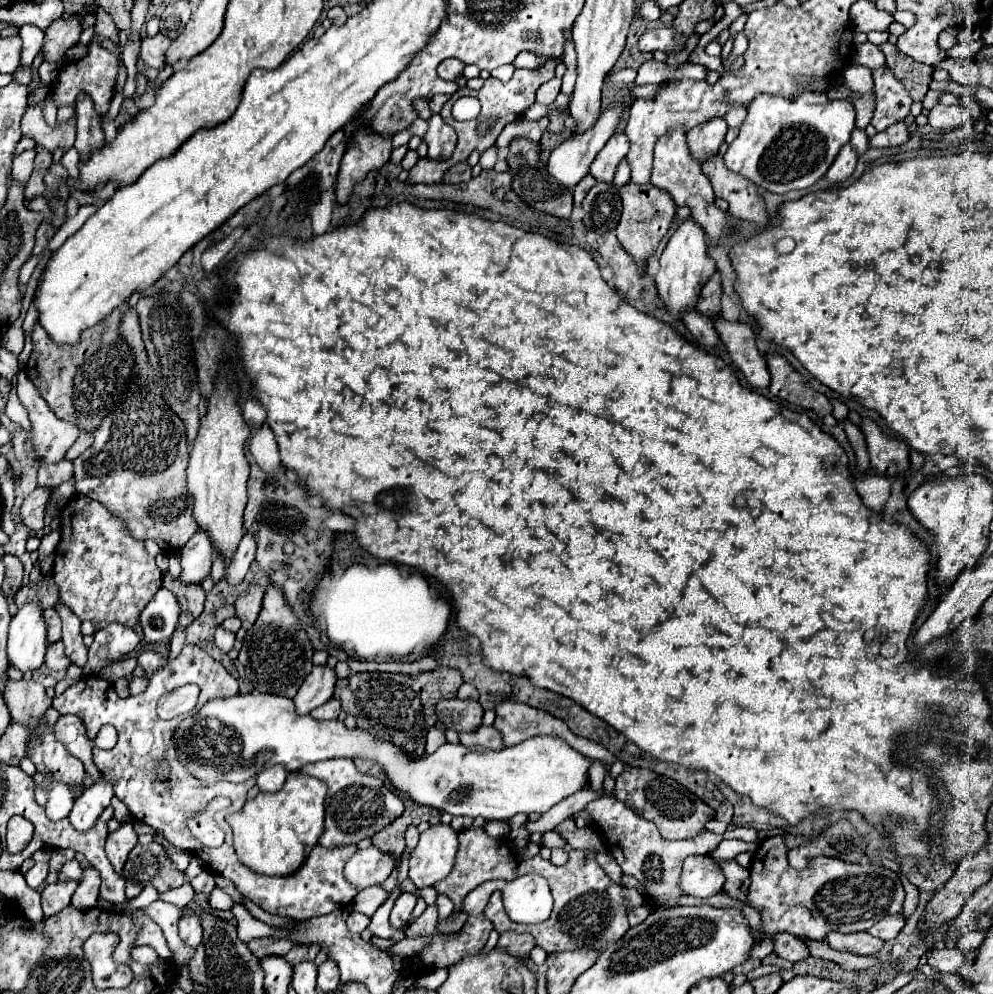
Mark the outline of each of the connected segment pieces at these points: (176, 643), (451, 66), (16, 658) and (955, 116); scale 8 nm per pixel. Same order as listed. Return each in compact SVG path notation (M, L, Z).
M177 629L172 636L170 643L170 653L168 656L168 660L171 661L175 659L181 652L184 647L186 639L186 631L185 629Z
M446 59L438 65L438 75L446 81L454 81L464 69L464 63L462 61L456 61L456 59Z
M36 603L24 605L12 619L8 631L8 661L18 671L36 671L46 655L46 623Z
M934 105L928 113L928 123L934 129L952 129L970 121L970 111L962 105Z

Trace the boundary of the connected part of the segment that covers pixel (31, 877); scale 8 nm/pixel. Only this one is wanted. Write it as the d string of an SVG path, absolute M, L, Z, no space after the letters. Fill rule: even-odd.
M36 863L30 871L24 873L24 879L32 889L36 889L46 879L46 875L48 875L48 863Z

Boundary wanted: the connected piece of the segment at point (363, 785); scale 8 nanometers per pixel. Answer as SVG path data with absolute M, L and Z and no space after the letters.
M334 757L332 761L318 761L312 765L304 765L304 769L300 771L324 781L328 787L326 801L324 801L326 829L320 837L320 845L324 845L326 849L352 845L358 843L360 839L372 837L404 813L404 801L386 785L386 781L368 773L360 773L352 759Z

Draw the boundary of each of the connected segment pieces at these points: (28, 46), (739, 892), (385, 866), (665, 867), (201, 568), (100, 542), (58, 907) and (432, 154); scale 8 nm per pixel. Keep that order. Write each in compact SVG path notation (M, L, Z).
M24 25L24 27L20 27L20 39L22 39L22 59L20 59L20 67L18 69L32 65L34 57L42 49L44 31L34 27L34 25Z
M724 861L722 863L722 871L726 875L726 883L724 883L724 891L728 897L736 899L736 901L742 901L744 905L749 905L748 897L748 877L750 877L750 871L740 867L736 861Z
M374 845L364 849L364 851L358 851L344 867L344 877L346 881L362 891L366 887L372 887L372 885L382 885L388 875L392 873L394 869L394 859L382 851L378 851Z
M600 797L588 803L584 811L592 817L594 825L604 837L606 849L610 849L622 871L634 875L640 883L646 885L648 897L656 907L672 907L674 901L680 897L678 879L682 873L682 863L686 859L686 849L694 849L694 839L664 839L652 821L624 807L622 801L618 801L616 797Z
M196 531L180 553L182 553L180 581L184 585L200 585L210 575L214 553L212 541L208 541L204 531Z
M76 493L60 509L60 545L54 553L52 577L60 589L60 599L82 621L92 621L96 629L108 623L136 627L144 605L162 587L162 573L144 549L144 543L128 535L124 523L112 517L104 505Z
M56 881L46 885L46 889L42 891L42 909L44 915L56 915L58 911L62 911L64 907L70 905L70 897L76 891L78 883L76 881Z
M432 115L428 119L428 131L424 135L424 141L428 143L428 157L436 161L444 161L450 159L456 147L456 133L450 125L442 121L440 115Z

